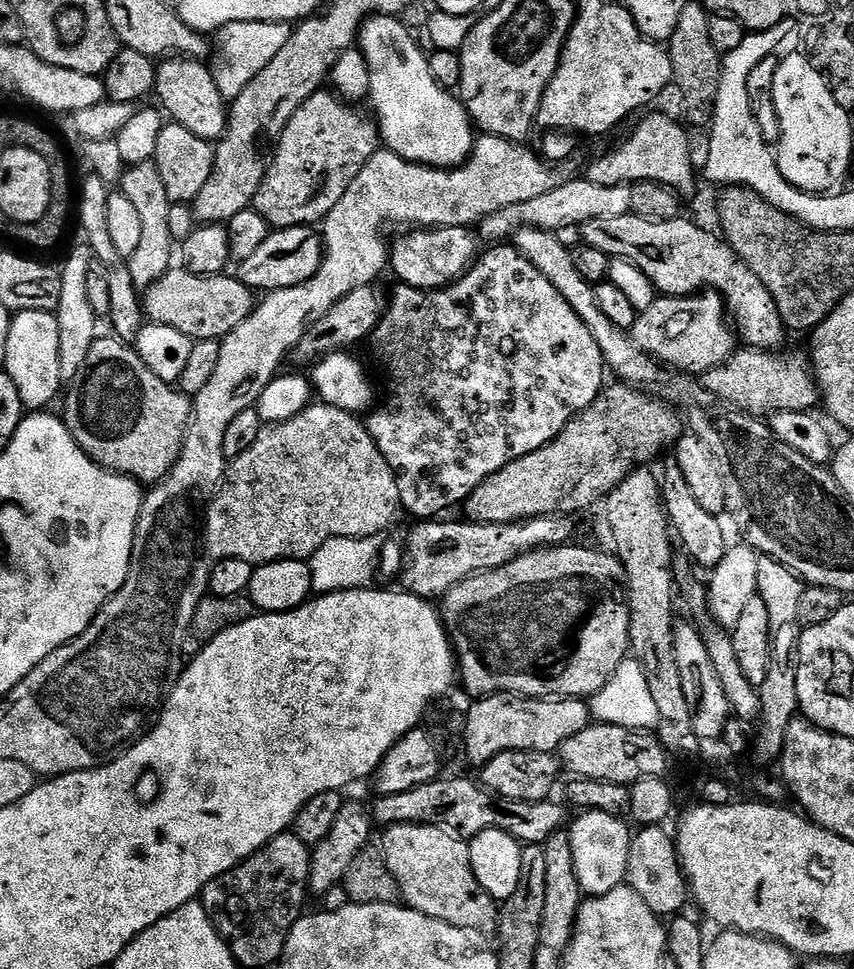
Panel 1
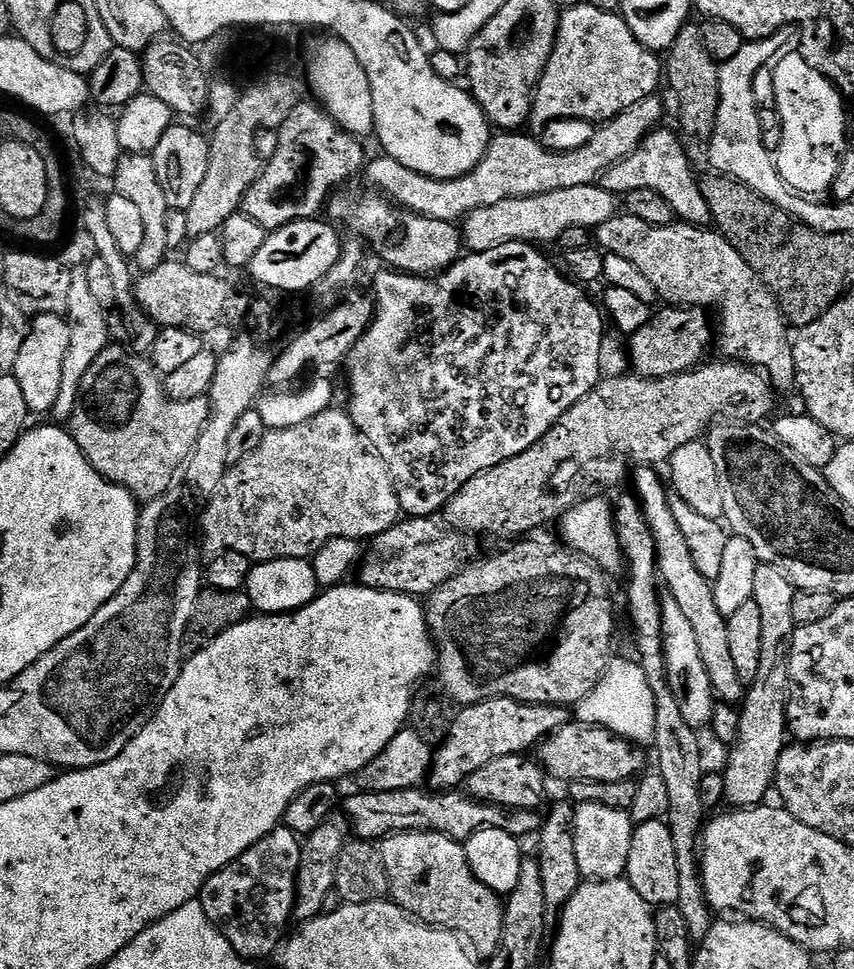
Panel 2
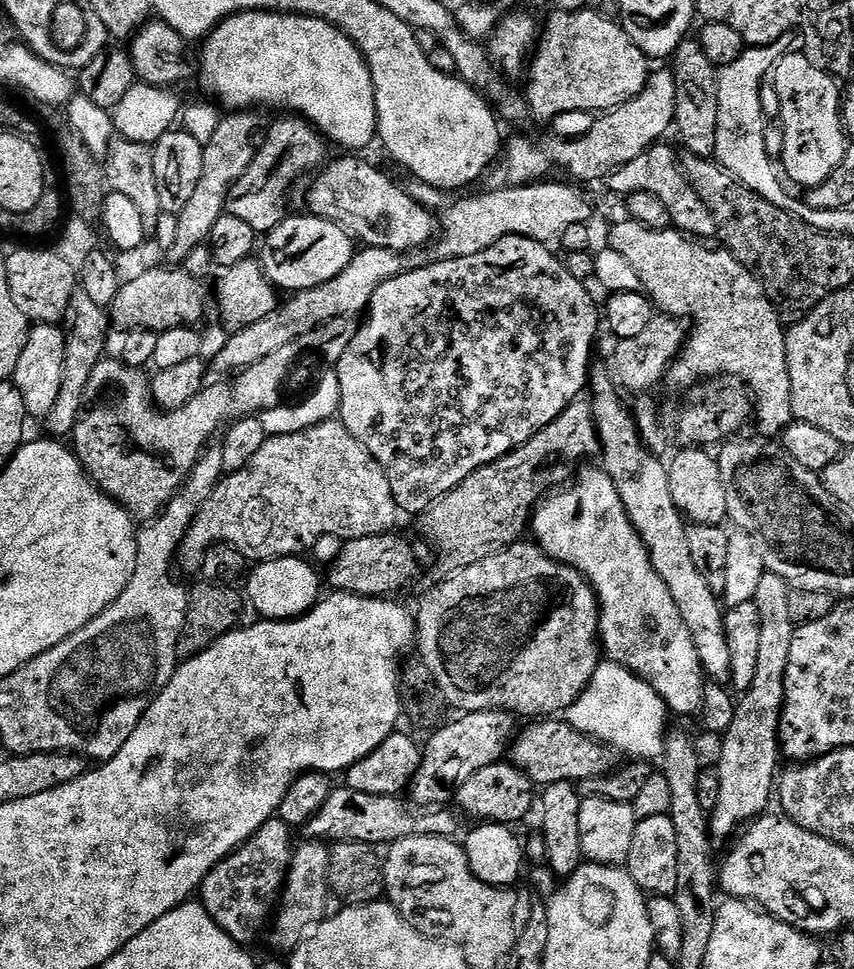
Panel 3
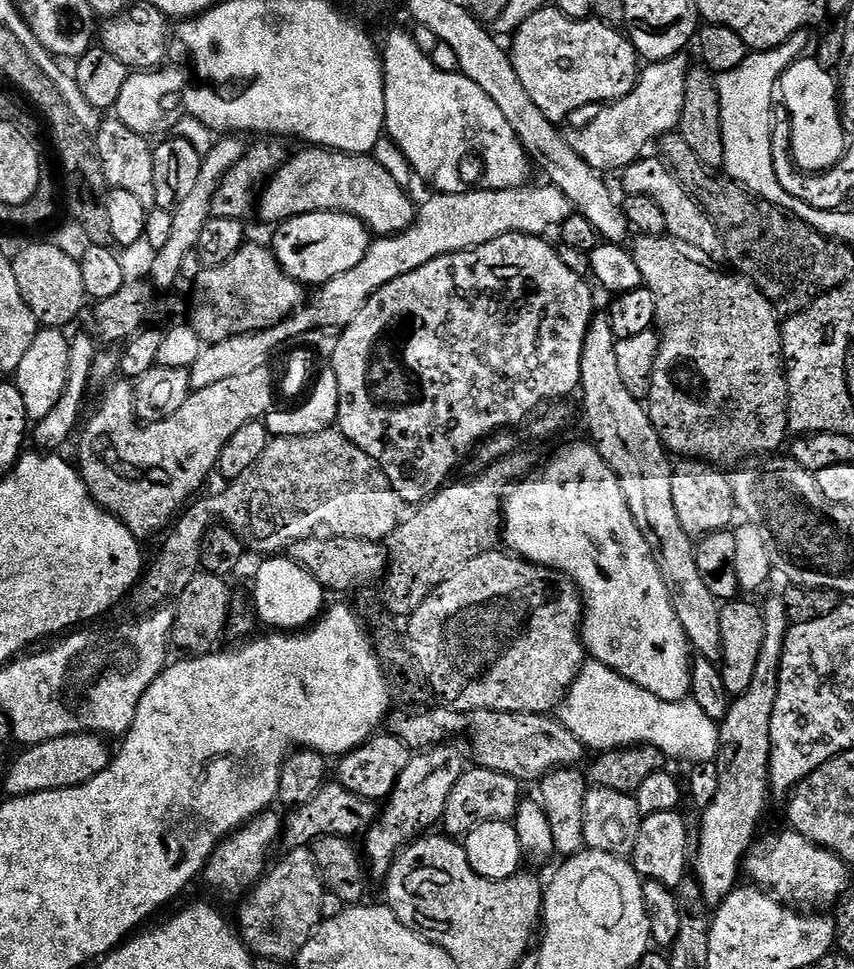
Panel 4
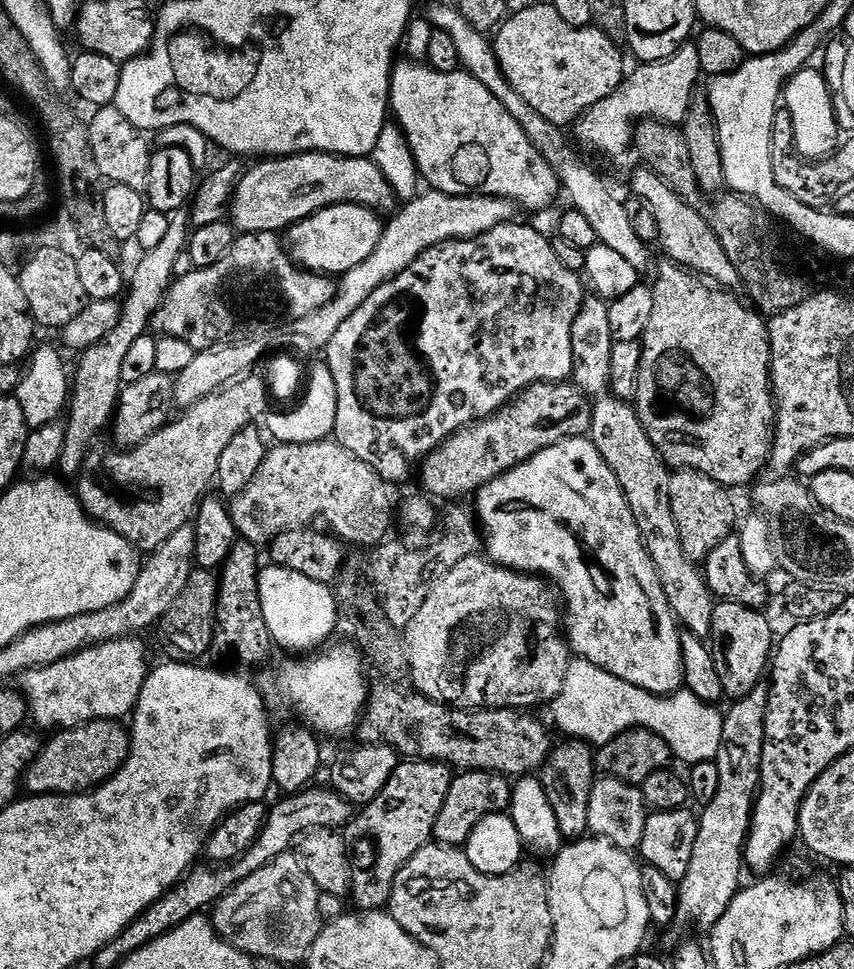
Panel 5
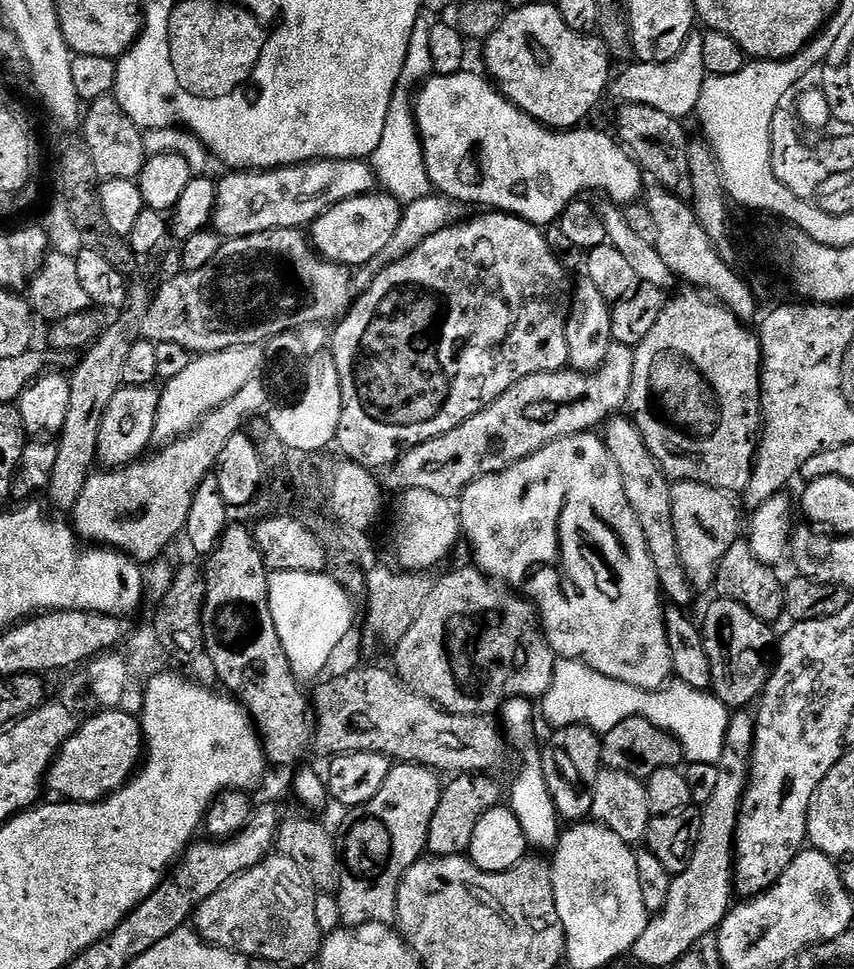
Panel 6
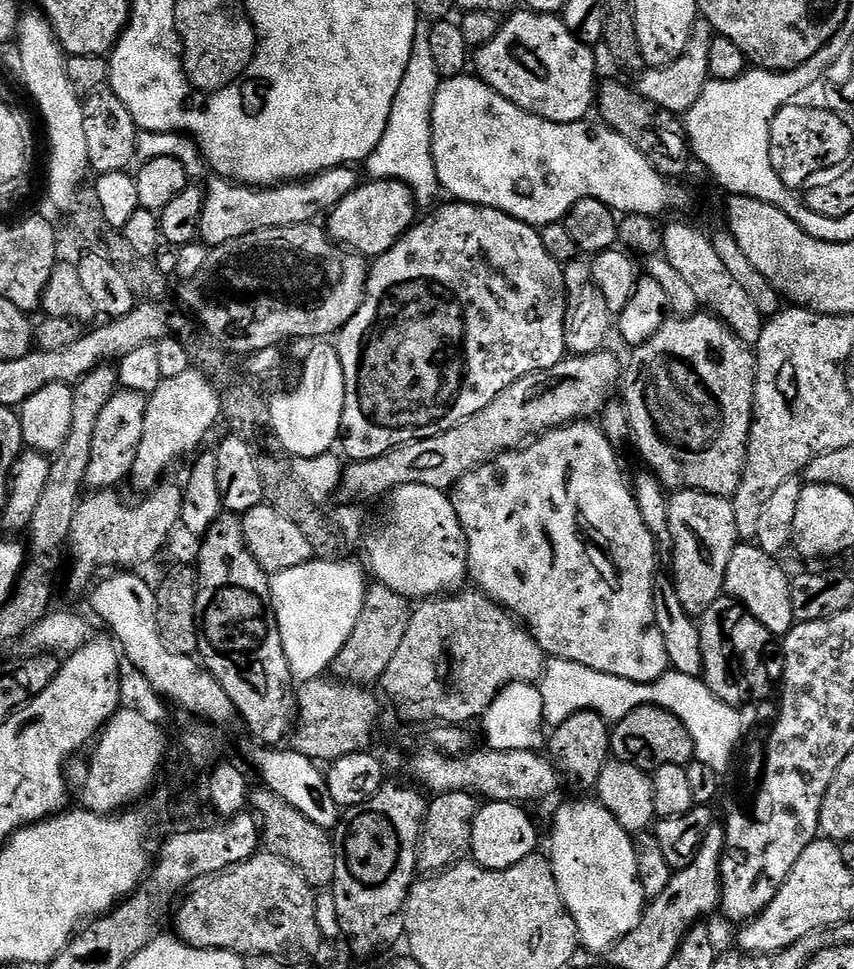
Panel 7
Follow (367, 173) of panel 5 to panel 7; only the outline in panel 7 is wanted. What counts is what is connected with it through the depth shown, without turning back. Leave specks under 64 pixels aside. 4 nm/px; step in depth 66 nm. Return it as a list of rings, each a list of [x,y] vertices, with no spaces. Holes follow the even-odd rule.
[[[352,166],[331,168],[295,182],[280,182],[275,186],[249,186],[235,180],[212,178],[204,188],[199,239],[209,249],[234,242],[246,234],[254,234],[267,228],[285,228],[319,221],[320,215],[336,208],[358,185],[357,169]]]

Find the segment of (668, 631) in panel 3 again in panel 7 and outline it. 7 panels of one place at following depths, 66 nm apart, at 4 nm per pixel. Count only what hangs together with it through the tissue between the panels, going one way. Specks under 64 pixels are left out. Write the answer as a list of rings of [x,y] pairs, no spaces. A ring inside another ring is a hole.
[[[577,422],[575,424],[564,424],[560,428],[551,428],[548,432],[545,432],[543,436],[533,439],[527,446],[521,446],[511,452],[504,452],[501,456],[497,456],[495,460],[492,460],[489,464],[483,464],[478,466],[470,474],[466,474],[461,478],[459,484],[456,485],[454,491],[451,493],[452,505],[454,510],[458,514],[458,518],[462,522],[464,527],[464,537],[468,543],[468,574],[473,584],[484,595],[491,598],[495,604],[500,604],[506,611],[511,612],[517,620],[523,622],[528,631],[531,632],[532,637],[538,642],[540,649],[546,653],[549,657],[558,660],[569,660],[570,662],[578,662],[582,666],[586,666],[590,670],[598,670],[602,674],[614,674],[618,678],[626,678],[630,682],[642,682],[643,684],[649,684],[654,682],[658,678],[662,678],[665,672],[669,671],[670,665],[668,662],[668,655],[666,654],[666,646],[662,646],[662,634],[658,630],[656,625],[656,619],[654,618],[654,598],[652,597],[652,581],[656,579],[658,575],[658,569],[656,569],[656,556],[658,557],[658,545],[656,537],[650,534],[650,530],[646,526],[646,522],[642,522],[642,510],[638,510],[638,502],[636,501],[636,493],[628,484],[624,481],[624,472],[620,469],[620,460],[616,457],[617,449],[611,442],[604,437],[603,432],[599,427],[592,422]]]

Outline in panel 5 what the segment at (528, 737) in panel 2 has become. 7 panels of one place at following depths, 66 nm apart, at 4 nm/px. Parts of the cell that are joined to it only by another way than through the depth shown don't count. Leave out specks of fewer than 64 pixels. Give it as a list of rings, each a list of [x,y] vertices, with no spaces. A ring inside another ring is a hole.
[[[405,759],[390,774],[390,782],[382,786],[382,794],[363,805],[353,815],[351,831],[360,832],[350,840],[352,858],[352,890],[350,900],[357,904],[359,911],[371,914],[388,908],[388,899],[394,890],[394,878],[418,850],[432,840],[434,822],[450,786],[454,772],[447,764],[435,760]]]

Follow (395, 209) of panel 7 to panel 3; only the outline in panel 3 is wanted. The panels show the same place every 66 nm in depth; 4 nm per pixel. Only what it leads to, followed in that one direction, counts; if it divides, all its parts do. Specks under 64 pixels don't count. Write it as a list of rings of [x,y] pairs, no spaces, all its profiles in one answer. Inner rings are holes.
[[[303,215],[286,216],[282,223],[265,235],[260,250],[260,265],[268,280],[277,289],[285,288],[288,294],[330,282],[347,268],[356,253],[353,237],[340,224],[331,223],[321,216]]]

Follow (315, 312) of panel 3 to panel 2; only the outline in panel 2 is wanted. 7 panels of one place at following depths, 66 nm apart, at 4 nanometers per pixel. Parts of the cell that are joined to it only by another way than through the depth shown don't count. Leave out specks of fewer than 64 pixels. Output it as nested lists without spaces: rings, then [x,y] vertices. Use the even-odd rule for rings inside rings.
[[[599,183],[590,186],[573,186],[571,190],[554,190],[550,194],[538,194],[530,198],[510,198],[506,202],[497,202],[494,206],[482,206],[464,217],[462,221],[462,240],[469,253],[494,250],[494,246],[506,246],[506,242],[531,242],[537,246],[545,246],[551,242],[559,241],[566,230],[587,228],[595,230],[602,226],[611,216],[617,215],[617,197],[600,187]]]

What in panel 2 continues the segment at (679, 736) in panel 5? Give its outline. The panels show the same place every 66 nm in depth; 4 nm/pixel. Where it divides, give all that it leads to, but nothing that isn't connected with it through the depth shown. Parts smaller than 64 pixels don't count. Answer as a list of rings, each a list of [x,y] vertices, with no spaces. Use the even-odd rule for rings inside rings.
[[[614,658],[606,666],[598,686],[594,686],[594,690],[590,690],[590,694],[586,694],[586,698],[575,705],[574,716],[579,723],[593,724],[618,734],[623,740],[632,740],[635,744],[648,746],[656,738],[655,710],[656,699],[639,663],[632,658],[629,660]]]

